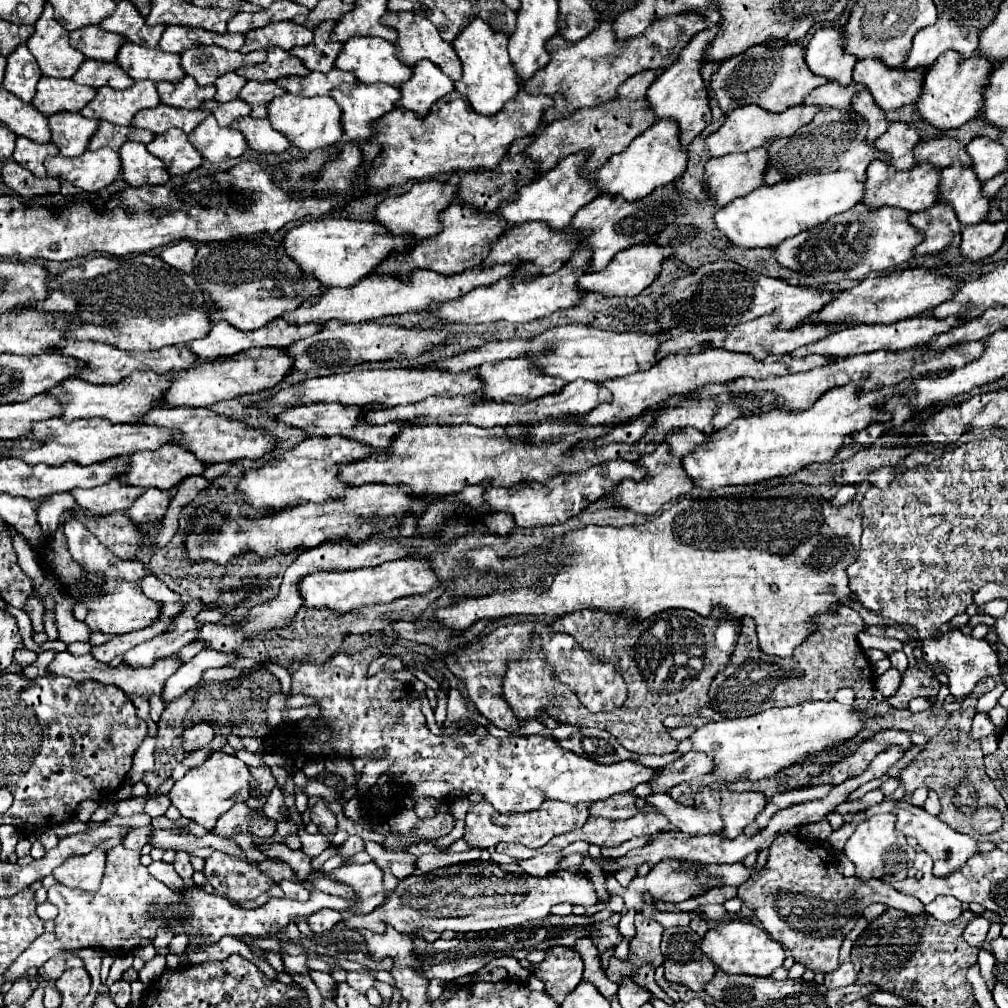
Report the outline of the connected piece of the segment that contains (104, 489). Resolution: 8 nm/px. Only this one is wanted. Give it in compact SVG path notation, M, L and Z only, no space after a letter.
M112 478L102 486L74 488L72 496L76 498L78 508L82 508L84 512L90 512L94 516L106 516L116 510L126 510L142 492L142 488L118 484L118 480Z

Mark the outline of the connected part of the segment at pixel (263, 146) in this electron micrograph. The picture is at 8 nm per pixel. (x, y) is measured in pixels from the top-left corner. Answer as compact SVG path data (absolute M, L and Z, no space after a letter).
M244 116L234 120L232 128L240 130L248 142L248 146L252 150L258 152L284 152L290 146L290 140L272 128L268 118L252 118L252 116Z

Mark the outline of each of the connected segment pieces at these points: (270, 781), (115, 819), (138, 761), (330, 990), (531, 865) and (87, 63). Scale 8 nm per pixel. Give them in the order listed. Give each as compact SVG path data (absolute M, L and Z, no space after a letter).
M262 762L258 768L250 768L250 774L252 774L254 780L258 782L258 788L252 788L252 790L250 790L250 794L252 794L254 798L258 798L258 796L268 796L270 790L276 786L276 780L274 780L274 776L272 776L272 772L270 772L270 766L266 766L264 762Z
M140 812L140 814L134 814L134 816L110 816L108 820L104 822L98 822L98 824L110 824L110 826L146 826L150 824L150 816Z
M146 734L146 738L140 744L140 748L134 752L132 770L130 770L130 776L128 776L130 784L140 782L144 778L144 774L154 768L154 744L156 744L156 736Z
M310 972L310 978L314 980L314 984L318 986L318 990L322 992L322 998L334 998L334 992L336 992L336 982L330 974L326 972Z
M554 852L554 854L538 854L530 860L520 862L520 866L526 868L526 874L530 876L546 876L548 872L556 870L558 864L562 860L562 852Z
M84 60L72 78L74 82L86 84L92 88L112 86L112 88L124 90L134 84L134 80L116 62L100 62L100 60Z

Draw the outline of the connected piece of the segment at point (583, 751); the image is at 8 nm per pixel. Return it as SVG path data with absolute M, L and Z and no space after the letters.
M582 728L582 732L574 732L568 740L560 740L558 744L568 752L578 752L578 756L586 756L598 764L616 764L622 760L630 760L630 762L646 764L652 770L658 770L680 758L680 754L676 752L666 756L644 756L636 752L626 752L618 744L618 740L614 740L614 736L598 728Z

